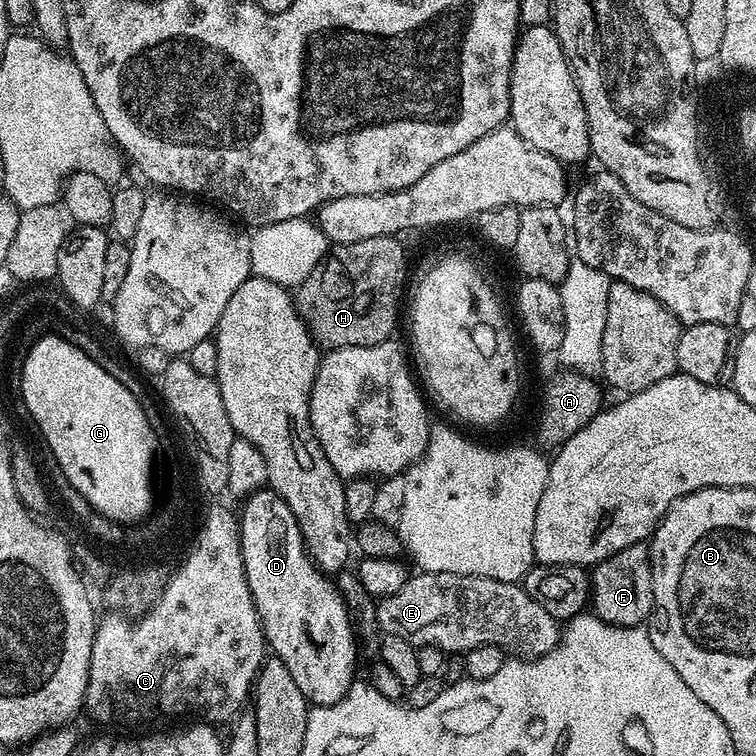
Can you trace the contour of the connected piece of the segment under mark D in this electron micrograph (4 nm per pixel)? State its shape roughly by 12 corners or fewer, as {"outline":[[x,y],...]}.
{"outline":[[278,493],[238,512],[267,647],[309,705],[357,679],[358,637]]}

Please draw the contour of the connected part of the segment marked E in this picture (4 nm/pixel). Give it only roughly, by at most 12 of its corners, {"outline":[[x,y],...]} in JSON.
{"outline":[[418,572],[377,603],[385,635],[536,659],[558,620],[500,576]]}

